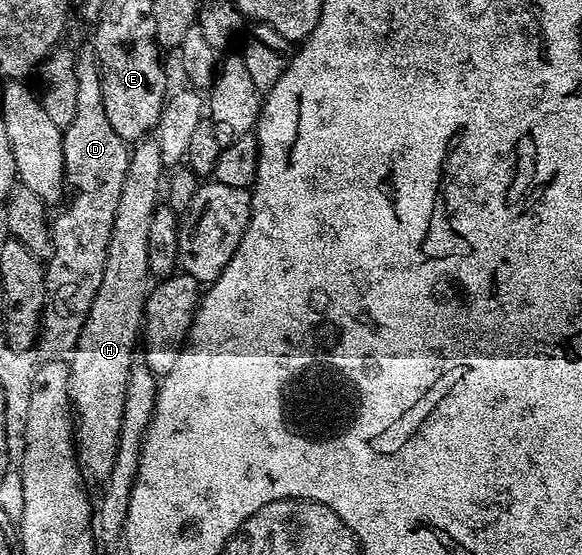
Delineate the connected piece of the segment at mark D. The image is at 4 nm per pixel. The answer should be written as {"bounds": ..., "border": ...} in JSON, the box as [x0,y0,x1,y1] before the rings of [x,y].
{"bounds":[40,49,131,356],"border":[[[79,49],[76,65],[76,116],[72,124],[65,127],[62,136],[65,185],[69,189],[71,186],[74,191],[71,194],[69,191],[68,201],[61,207],[63,210],[55,218],[53,215],[52,249],[44,266],[47,300],[42,313],[40,350],[42,346],[46,356],[62,356],[73,350],[84,328],[84,320],[92,308],[92,300],[96,300],[100,280],[104,280],[110,233],[130,163],[131,147],[118,135],[116,128],[108,124],[108,116],[104,112],[102,76],[98,73],[95,51]]]}

